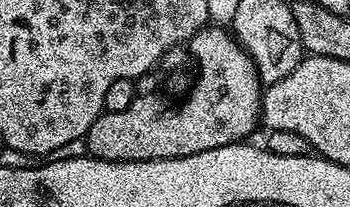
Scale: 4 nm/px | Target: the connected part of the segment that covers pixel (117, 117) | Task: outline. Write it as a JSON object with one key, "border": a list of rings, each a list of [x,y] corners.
{"border":[[[207,25],[196,32],[188,41],[188,48],[198,62],[198,71],[187,69],[178,77],[178,93],[170,95],[168,111],[156,111],[154,99],[135,97],[128,109],[106,111],[86,134],[86,150],[93,158],[107,159],[113,163],[139,163],[145,159],[179,159],[208,149],[220,149],[224,145],[249,140],[254,126],[259,126],[262,113],[262,92],[264,84],[258,78],[256,65],[250,60],[237,39],[225,26]]]}

